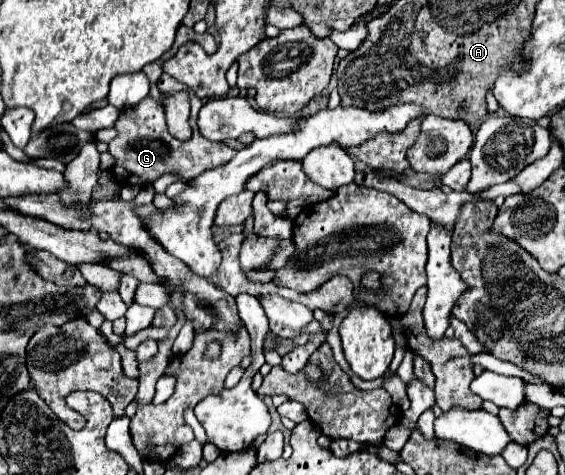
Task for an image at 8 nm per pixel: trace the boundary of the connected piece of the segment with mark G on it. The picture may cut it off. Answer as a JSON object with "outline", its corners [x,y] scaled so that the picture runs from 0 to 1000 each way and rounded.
{"outline":[[[336,192],[336,217],[340,217],[340,234],[336,234],[340,288],[333,297],[315,297],[312,288],[304,288],[297,280],[294,259],[290,259],[290,229],[280,213],[273,213],[265,204],[251,208],[237,225],[212,234],[212,246],[202,259],[209,288],[191,305],[191,322],[205,335],[198,364],[202,364],[209,385],[265,389],[280,373],[287,373],[290,364],[308,364],[326,385],[333,385],[333,381],[347,377],[347,368],[354,368],[368,356],[400,347],[418,326],[418,314],[404,309],[400,301],[368,301],[368,293],[361,293],[347,276],[347,242],[358,225],[358,213],[347,208],[347,200],[340,200],[340,192]]]}

